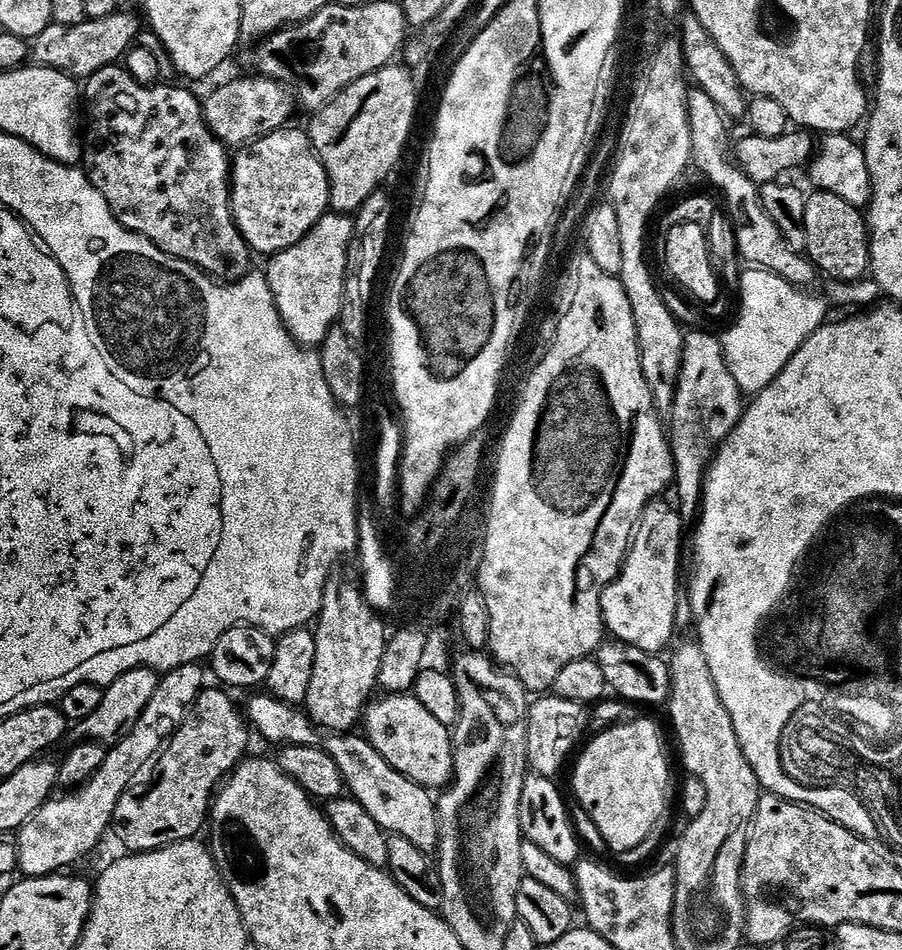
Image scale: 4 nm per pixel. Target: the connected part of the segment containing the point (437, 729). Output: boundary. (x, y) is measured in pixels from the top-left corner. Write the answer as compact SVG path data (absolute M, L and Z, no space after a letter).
M384 694L381 697L369 703L362 717L363 731L374 750L378 750L398 774L406 774L406 778L423 788L447 788L456 770L453 733L449 725L438 722L438 718L418 702L415 694Z

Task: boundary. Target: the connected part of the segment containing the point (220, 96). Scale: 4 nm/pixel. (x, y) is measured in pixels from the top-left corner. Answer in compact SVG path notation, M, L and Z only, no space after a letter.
M253 74L241 80L232 80L216 88L203 101L204 117L210 130L227 147L241 148L259 140L268 133L285 127L288 120L298 112L298 100L287 83L271 80L268 76Z

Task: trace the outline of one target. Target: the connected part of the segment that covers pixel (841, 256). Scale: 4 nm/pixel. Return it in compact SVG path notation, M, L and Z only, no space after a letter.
M819 190L806 199L804 229L806 230L806 255L821 273L836 282L855 282L869 275L868 221L861 209L842 202L838 194Z

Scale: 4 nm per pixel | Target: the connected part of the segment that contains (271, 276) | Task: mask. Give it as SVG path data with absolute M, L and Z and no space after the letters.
M325 213L306 238L269 257L265 276L288 332L303 347L317 347L337 325L344 307L348 252L355 236L353 219L343 213Z

